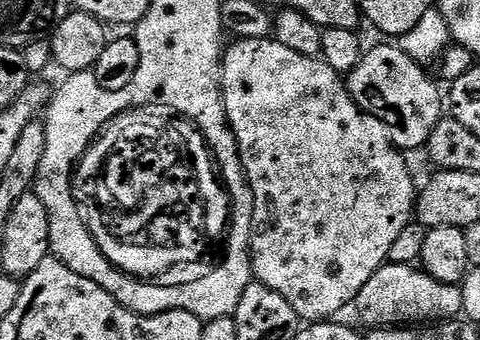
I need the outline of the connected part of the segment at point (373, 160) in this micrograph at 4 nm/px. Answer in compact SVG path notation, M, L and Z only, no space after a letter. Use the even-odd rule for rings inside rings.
M275 37L266 38L241 38L233 41L233 46L223 51L222 61L220 63L220 91L222 92L222 100L224 101L224 111L228 117L230 128L236 137L236 147L240 153L240 163L244 169L244 175L248 177L248 186L252 189L252 203L255 204L252 213L252 241L250 243L250 257L252 260L252 273L255 281L260 282L266 288L270 288L274 292L278 292L278 296L282 296L282 300L286 300L286 304L290 304L290 308L294 308L294 312L305 323L315 324L325 320L332 320L337 317L339 310L344 310L355 303L358 292L362 292L362 288L366 284L366 280L370 280L370 276L374 276L374 272L378 272L380 267L388 262L388 253L390 247L394 244L394 239L402 233L402 228L406 228L414 218L414 207L418 197L418 186L412 183L412 174L408 171L408 162L403 153L392 143L391 136L388 135L388 127L383 126L374 116L370 116L355 102L352 93L348 91L345 79L338 72L334 72L334 68L330 68L330 64L326 64L323 58L311 58L310 56L302 56L299 52L294 52L290 48L286 48L286 44L276 41Z

